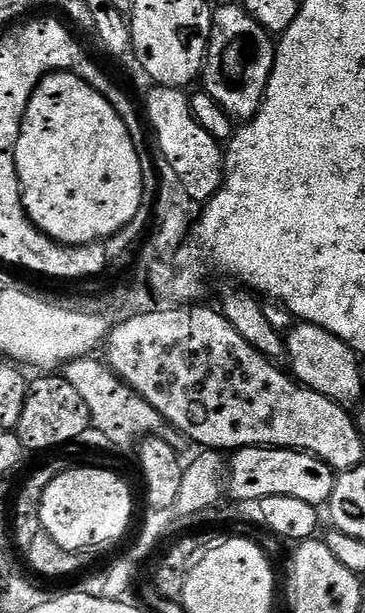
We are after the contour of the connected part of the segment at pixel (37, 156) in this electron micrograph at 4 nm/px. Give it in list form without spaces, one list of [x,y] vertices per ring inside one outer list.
[[[65,72],[49,74],[47,78],[40,80],[36,92],[32,92],[32,100],[28,100],[28,108],[24,112],[24,120],[20,128],[20,140],[16,140],[16,172],[20,176],[23,207],[27,216],[36,229],[41,230],[52,241],[59,242],[64,246],[84,246],[113,237],[114,234],[121,232],[140,211],[142,198],[140,158],[140,146],[134,142],[133,136],[129,134],[124,120],[117,114],[116,108],[96,88],[92,88],[75,74]]]

